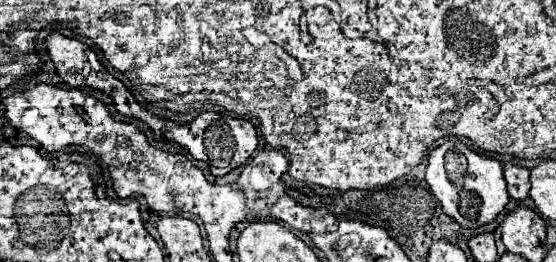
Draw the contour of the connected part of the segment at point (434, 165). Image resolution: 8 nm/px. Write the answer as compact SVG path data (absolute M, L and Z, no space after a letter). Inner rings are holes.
M445 142L441 144L439 148L435 148L431 154L429 154L429 166L427 166L427 172L425 172L425 182L429 184L431 192L437 196L437 200L441 202L443 206L443 212L453 218L457 224L461 224L463 228L469 228L469 230L477 230L485 224L493 224L497 220L497 216L505 210L507 202L509 202L509 194L507 194L507 188L505 188L505 178L503 178L503 166L495 160L495 158L485 158L481 154L477 154L475 150L467 148L465 144L461 142ZM449 150L455 150L455 152L461 152L465 154L467 158L467 164L469 164L469 170L467 170L467 176L463 180L463 188L455 186L453 182L449 182L447 178L447 172L445 172L445 154Z

